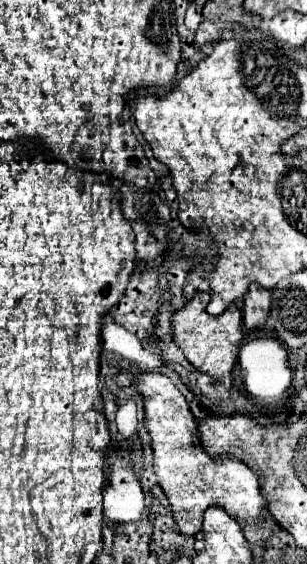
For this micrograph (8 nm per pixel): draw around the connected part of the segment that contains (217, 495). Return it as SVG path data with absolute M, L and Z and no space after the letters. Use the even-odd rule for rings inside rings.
M119 372L115 376L115 382L121 388L135 386L137 394L143 396L145 426L153 442L153 472L159 480L159 486L163 488L163 494L169 500L173 518L181 532L201 540L203 512L211 504L221 504L229 514L253 524L253 520L267 504L259 490L257 474L235 456L213 458L203 450L203 446L199 446L199 438L195 436L195 418L177 386L167 376L157 372L139 376Z

